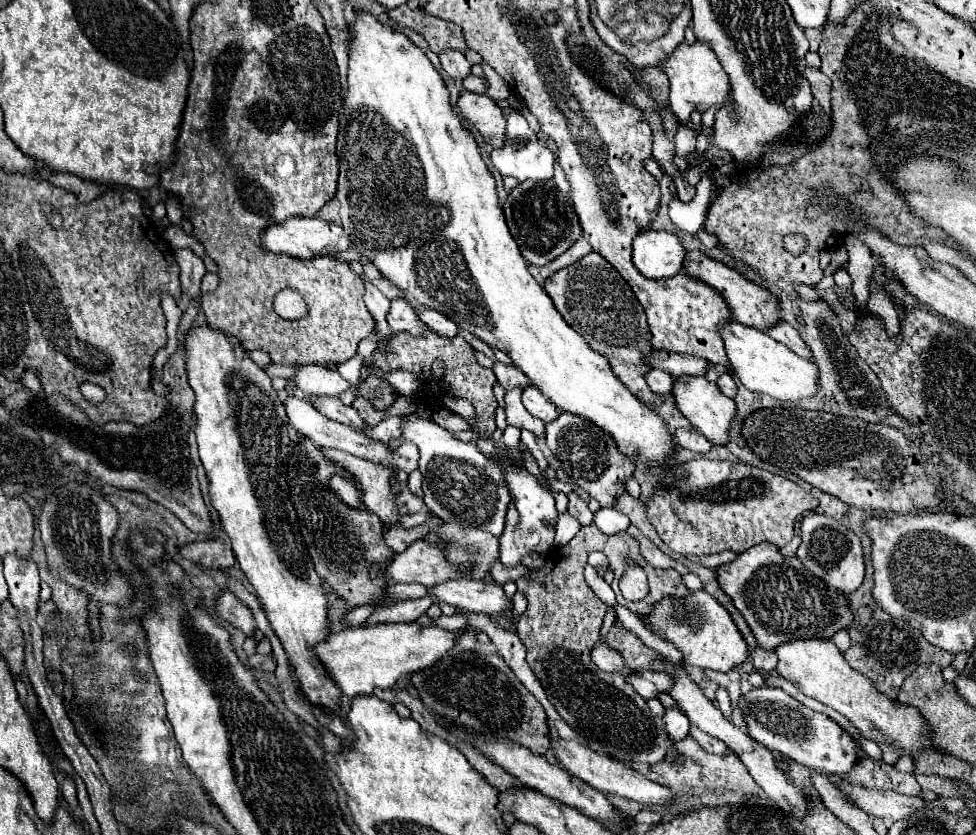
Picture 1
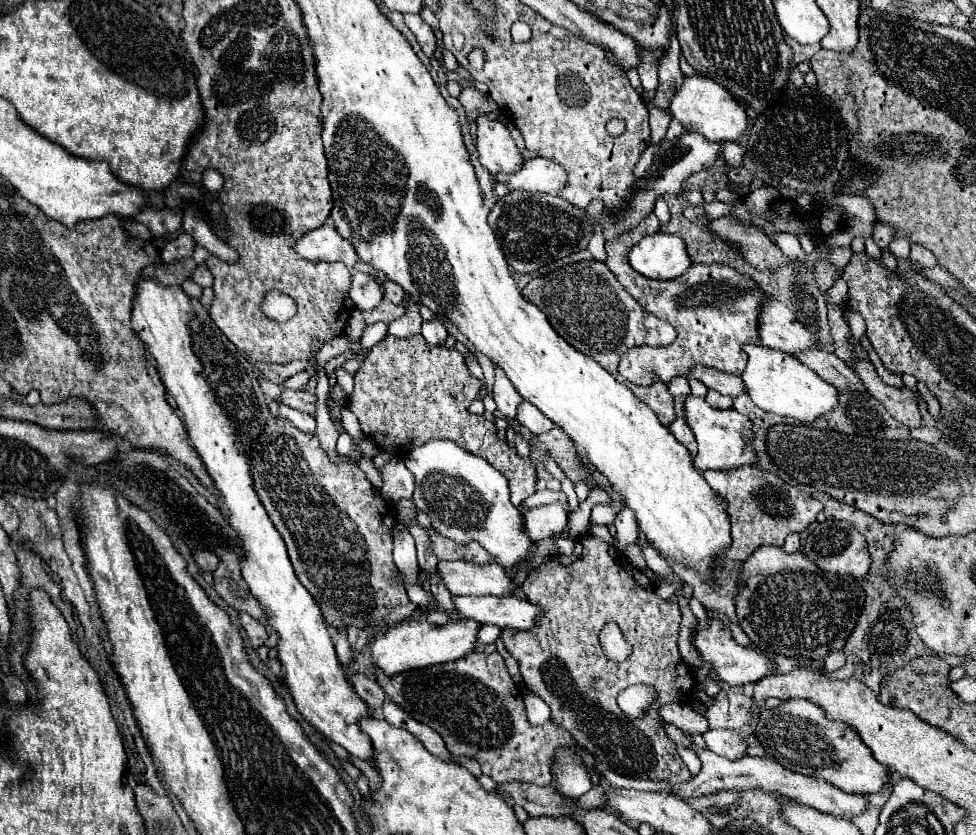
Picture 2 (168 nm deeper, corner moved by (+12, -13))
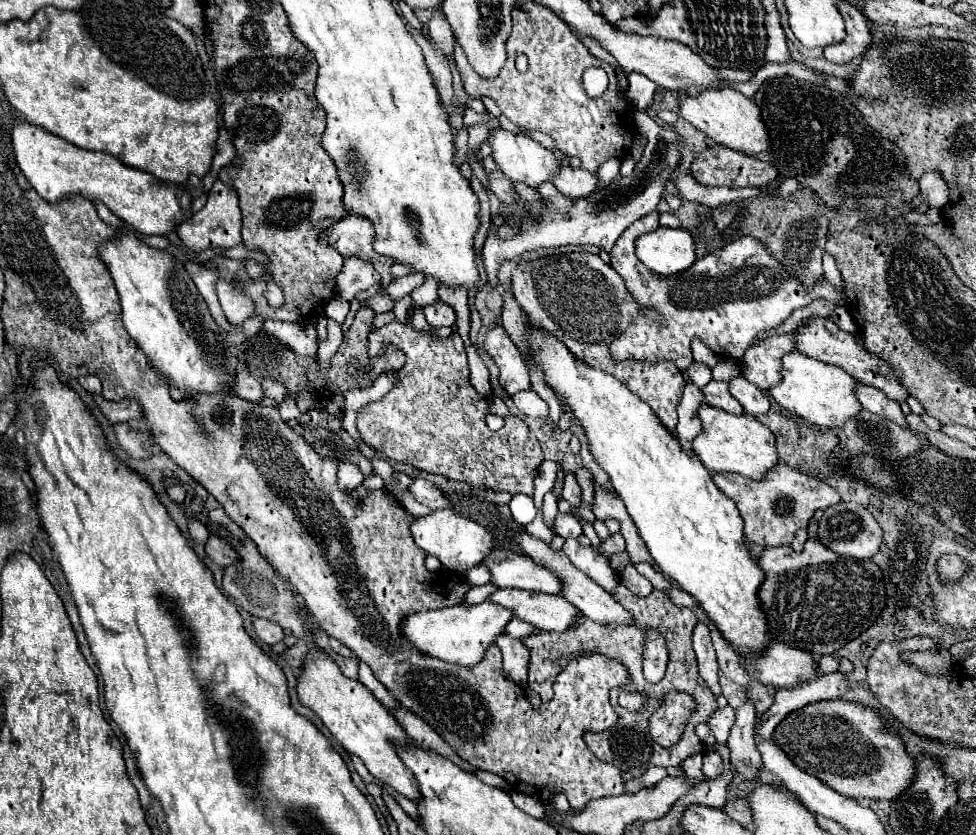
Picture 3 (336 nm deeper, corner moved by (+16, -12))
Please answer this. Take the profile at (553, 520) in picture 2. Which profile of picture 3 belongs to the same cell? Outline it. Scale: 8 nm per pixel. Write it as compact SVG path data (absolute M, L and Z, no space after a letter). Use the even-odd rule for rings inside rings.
M558 513L556 519L554 519L554 523L552 523L552 527L554 527L554 533L560 535L560 537L564 537L564 539L582 535L580 523L572 515L566 515L566 513Z

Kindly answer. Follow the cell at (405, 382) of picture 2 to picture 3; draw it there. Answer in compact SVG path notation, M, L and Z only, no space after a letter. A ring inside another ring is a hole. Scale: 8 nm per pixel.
M392 321L368 335L368 357L380 357L388 349L388 345L398 347L406 355L406 363L402 369L394 371L394 385L392 389L376 403L364 405L358 411L358 429L362 433L364 443L374 447L376 451L384 453L390 459L414 465L426 473L444 475L452 481L464 481L472 487L488 487L492 491L506 491L510 495L530 495L534 493L534 477L538 473L540 463L544 461L542 447L538 439L528 429L528 425L520 417L512 417L504 423L500 431L490 431L486 425L488 415L488 401L482 399L470 385L470 371L466 361L464 343L458 333L452 333L448 339L434 339L426 333L414 331L410 325Z

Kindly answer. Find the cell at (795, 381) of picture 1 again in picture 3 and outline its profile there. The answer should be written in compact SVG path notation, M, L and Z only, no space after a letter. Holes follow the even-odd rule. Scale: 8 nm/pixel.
M792 351L790 355L784 355L780 375L782 375L780 383L776 387L770 387L768 395L782 409L806 419L808 423L826 425L826 427L842 427L846 419L858 415L860 411L860 403L856 401L852 393L856 379L836 365L828 365L828 363L810 359L798 351Z

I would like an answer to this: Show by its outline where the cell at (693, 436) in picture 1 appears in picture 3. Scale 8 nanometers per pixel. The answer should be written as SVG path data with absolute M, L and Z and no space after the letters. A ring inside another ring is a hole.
M686 383L682 391L682 399L676 407L678 411L678 425L676 425L676 437L682 441L690 441L700 433L700 419L698 419L698 407L704 403L700 397L700 389L694 383Z

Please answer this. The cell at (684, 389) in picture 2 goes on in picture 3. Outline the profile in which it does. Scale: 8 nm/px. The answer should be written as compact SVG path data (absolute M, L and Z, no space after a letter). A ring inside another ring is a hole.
M692 363L692 367L686 371L686 375L688 375L690 381L694 381L696 387L704 387L712 379L710 369L704 367L704 365L698 365L698 363Z

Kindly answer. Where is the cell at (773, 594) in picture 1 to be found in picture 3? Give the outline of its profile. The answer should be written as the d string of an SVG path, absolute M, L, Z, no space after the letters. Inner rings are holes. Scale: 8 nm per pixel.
M806 541L800 553L792 551L790 547L766 547L758 559L760 569L764 571L766 579L760 585L758 601L760 609L764 611L768 629L772 639L780 643L792 643L792 647L800 647L804 651L812 651L812 655L828 655L842 649L848 641L856 639L864 629L868 629L876 617L880 615L886 599L886 589L882 583L880 569L868 561L854 561L850 557L840 557L828 551L818 541ZM770 591L782 591L770 607Z

